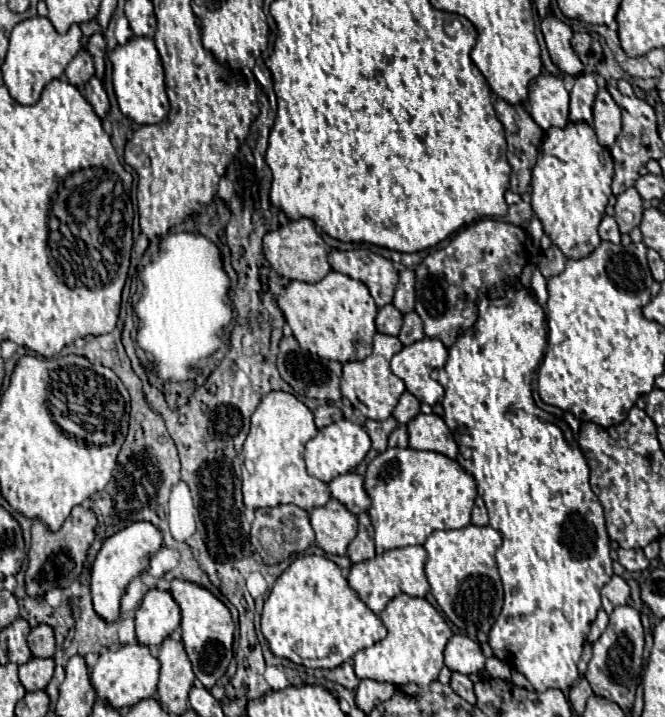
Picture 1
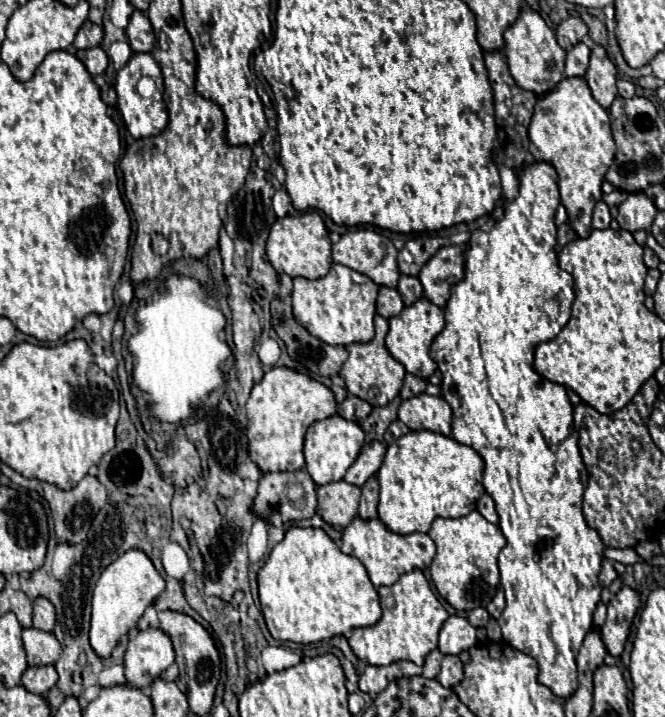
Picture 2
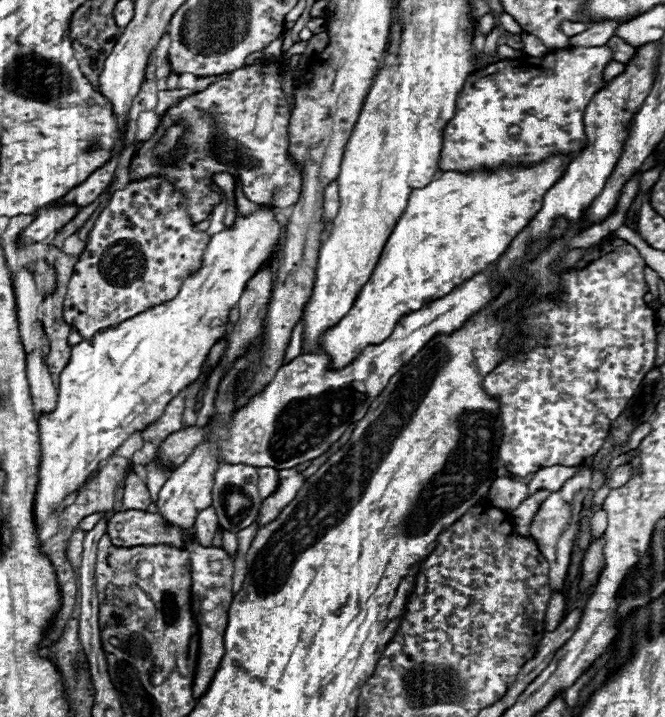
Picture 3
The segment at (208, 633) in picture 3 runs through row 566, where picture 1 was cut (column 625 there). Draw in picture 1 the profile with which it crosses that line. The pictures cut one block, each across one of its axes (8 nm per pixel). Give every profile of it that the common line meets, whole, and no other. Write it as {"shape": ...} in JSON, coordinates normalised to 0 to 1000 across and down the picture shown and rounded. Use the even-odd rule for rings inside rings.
{"shape":[[[944,262],[938,271],[932,271],[923,287],[923,304],[932,315],[932,324],[944,326],[950,318],[962,315],[965,296],[968,296],[968,285],[956,262]]]}

